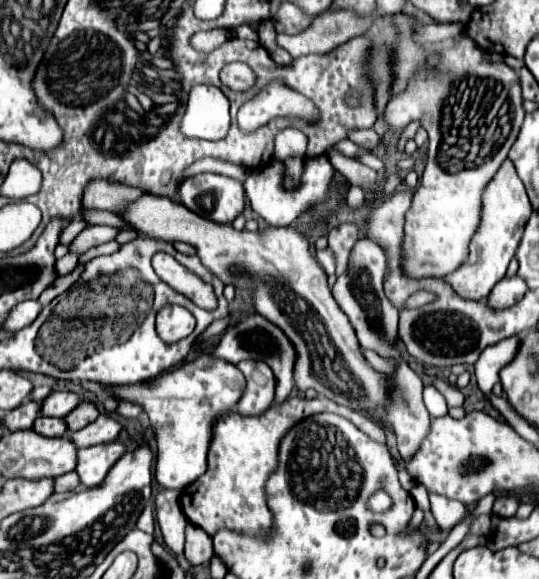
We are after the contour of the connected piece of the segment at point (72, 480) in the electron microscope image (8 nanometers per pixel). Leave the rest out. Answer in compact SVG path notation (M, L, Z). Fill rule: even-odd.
M71 471L67 475L61 475L55 479L55 493L61 493L61 491L71 491L71 489L77 489L81 483L77 479L77 473Z

